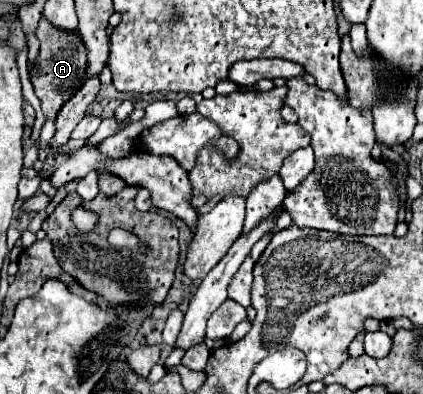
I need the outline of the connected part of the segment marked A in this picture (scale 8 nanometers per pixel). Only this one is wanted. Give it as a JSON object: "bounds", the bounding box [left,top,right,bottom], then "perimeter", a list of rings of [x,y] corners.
{"bounds":[32,18,86,120],"perimeter":[[[46,18],[40,20],[38,28],[36,28],[36,36],[42,44],[42,52],[40,52],[40,76],[32,76],[32,84],[34,84],[34,92],[42,102],[42,114],[48,120],[56,120],[58,110],[62,108],[62,104],[76,92],[76,86],[82,86],[84,80],[84,66],[86,66],[86,50],[84,44],[78,36],[78,32],[64,32],[54,28]]]}

